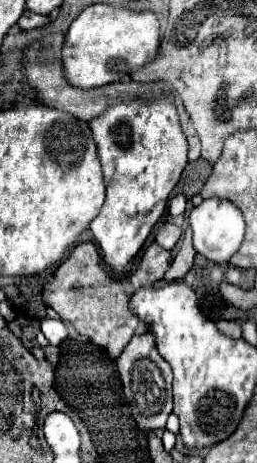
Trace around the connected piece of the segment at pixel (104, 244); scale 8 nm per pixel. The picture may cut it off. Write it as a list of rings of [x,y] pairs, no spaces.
[[[162,97],[156,101],[134,99],[134,101],[112,105],[98,119],[90,121],[90,129],[98,147],[98,159],[102,163],[104,183],[106,183],[106,201],[100,213],[92,219],[90,231],[102,251],[102,261],[110,265],[114,273],[124,275],[132,271],[134,257],[138,255],[152,227],[158,223],[158,219],[166,209],[166,201],[186,167],[188,143],[180,129],[178,115],[174,111],[174,105],[170,103],[170,97]]]

